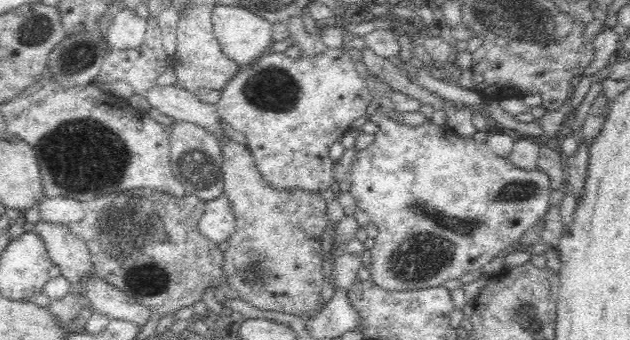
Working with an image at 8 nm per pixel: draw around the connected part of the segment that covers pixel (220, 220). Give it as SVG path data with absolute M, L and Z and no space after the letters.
M220 195L216 200L204 203L204 214L198 224L201 236L217 245L225 242L236 231L236 218L229 198Z

